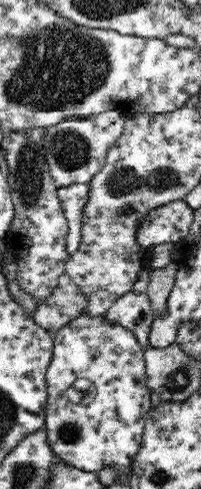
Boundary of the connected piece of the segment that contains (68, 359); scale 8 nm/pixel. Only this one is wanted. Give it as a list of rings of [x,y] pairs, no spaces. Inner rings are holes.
[[[86,313],[71,320],[54,334],[53,354],[46,372],[48,402],[46,422],[48,442],[54,454],[66,464],[77,466],[78,470],[97,472],[104,467],[123,466],[128,472],[134,471],[135,455],[142,444],[145,421],[151,410],[150,390],[146,388],[146,364],[144,349],[137,337],[121,326],[104,322],[104,317],[93,318]],[[78,378],[87,378],[99,390],[91,406],[69,402],[67,390]]]

